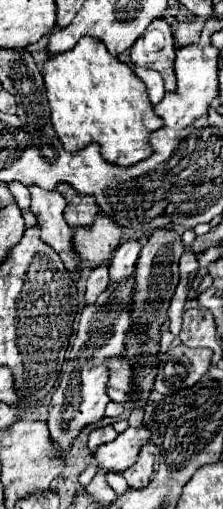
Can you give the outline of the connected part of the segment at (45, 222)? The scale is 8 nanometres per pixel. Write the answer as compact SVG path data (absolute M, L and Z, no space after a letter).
M29 185L31 191L31 211L37 217L37 223L41 227L41 239L49 243L59 257L63 259L65 267L79 277L77 257L73 255L73 229L63 219L63 209L67 205L67 199L59 191L47 191L39 185Z

